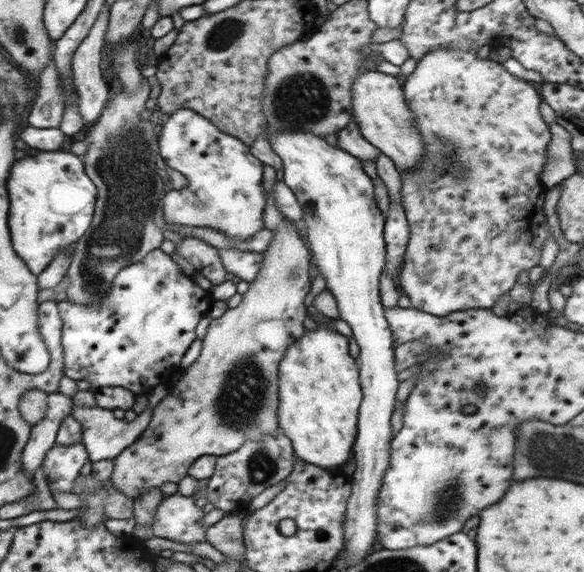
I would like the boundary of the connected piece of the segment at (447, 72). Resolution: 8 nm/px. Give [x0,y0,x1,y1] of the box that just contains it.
[397,48,552,317]

